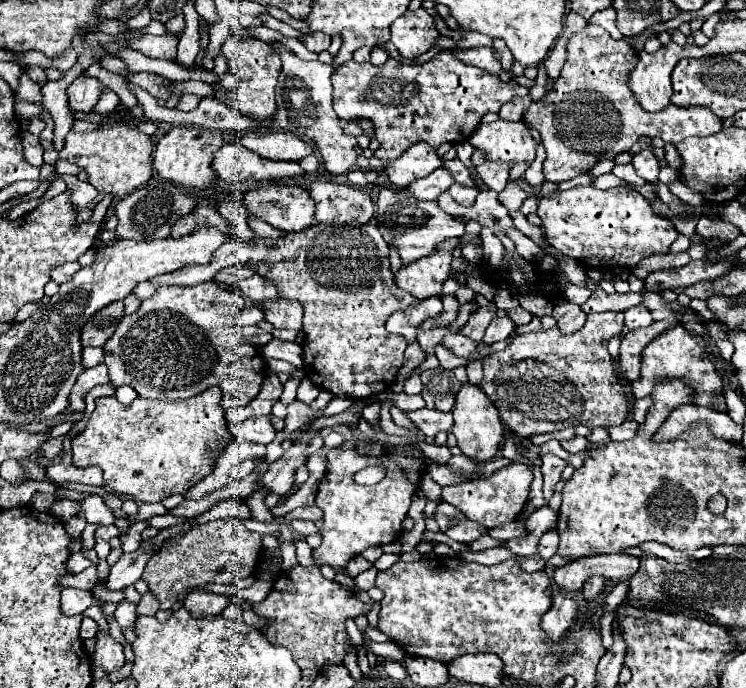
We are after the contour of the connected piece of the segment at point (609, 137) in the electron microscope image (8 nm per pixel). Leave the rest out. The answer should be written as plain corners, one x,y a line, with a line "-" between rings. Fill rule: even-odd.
588,23
582,31
574,33
566,45
566,63
562,67
560,79
556,81
554,89
538,103
532,103
524,111
524,121
528,121
542,137
542,145
546,147
546,161
544,161
544,177
546,181
568,181
576,175
586,173
594,161
610,159
610,155
626,153
634,145
634,141
642,135
648,137
662,137
666,143
678,143
690,135
714,135
722,129
722,119
716,117
708,107
678,107
668,105
666,109
658,113
644,111
636,97
630,93
626,85
626,73
630,67
634,67
638,61
638,55
634,47
630,47
624,39
616,41
608,35
606,29
600,25
-
578,91
592,91
598,93
598,99
574,99
574,93

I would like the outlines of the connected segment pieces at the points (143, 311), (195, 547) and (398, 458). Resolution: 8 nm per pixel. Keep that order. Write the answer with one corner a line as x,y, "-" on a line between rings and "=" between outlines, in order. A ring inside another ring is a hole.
214,281
200,283
196,287
160,287
152,297
142,301
142,307
126,315
110,341
104,345
106,367
114,387
130,385
142,399
162,399
178,401
200,395
208,387
218,385
222,389
222,407
236,409
246,407
262,387
268,375
268,365
264,365
258,349
246,341
236,325
236,315
244,307
244,297
228,287
220,287
=
228,517
206,525
192,525
186,533
166,541
166,545
148,561
142,579
158,599
160,609
172,609
178,593
184,589
194,589
206,583
228,585
234,579
254,575
262,557
262,535
248,531
240,519
=
330,449
326,459
326,477
318,485
316,505
324,511
324,525
320,527
322,545
314,549
316,565
330,565
336,571
344,569
352,557
360,555
364,549
372,545
386,545
402,535
402,521
408,515
410,499
418,489
424,465
420,459
404,457
404,455
380,455
380,457
364,457
358,455
356,449
340,451
-
384,465
386,477
372,487
364,487
354,483
354,473
370,467

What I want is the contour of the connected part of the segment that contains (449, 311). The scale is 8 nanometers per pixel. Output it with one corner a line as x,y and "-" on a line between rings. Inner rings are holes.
442,295
442,303
444,303
444,309
438,317
432,317
430,321
424,321
422,323
422,329
424,331
430,331
430,329
436,329
436,327
446,327
450,325
456,315
458,315
458,301
454,295

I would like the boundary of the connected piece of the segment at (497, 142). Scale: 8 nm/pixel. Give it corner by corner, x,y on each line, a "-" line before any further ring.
498,119
494,123
480,125
470,137
470,145
484,151
486,161
508,163
514,167
516,163
533,162
537,142
522,121
508,123

